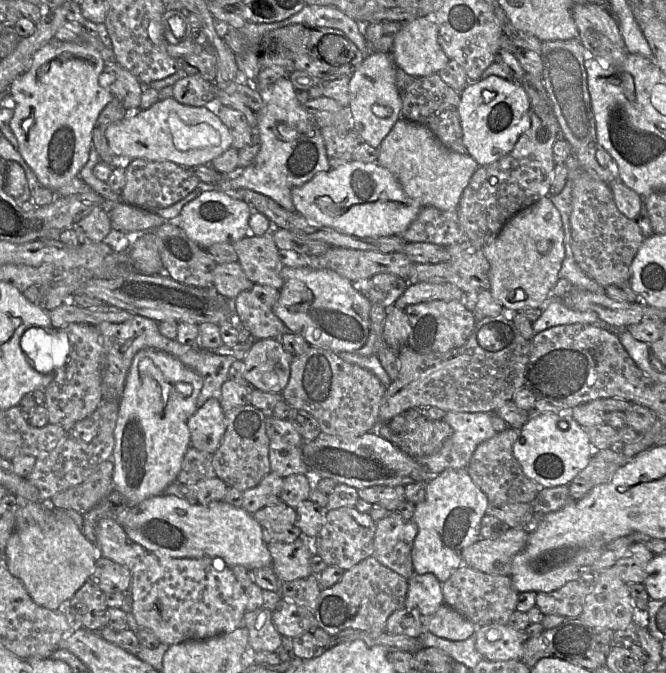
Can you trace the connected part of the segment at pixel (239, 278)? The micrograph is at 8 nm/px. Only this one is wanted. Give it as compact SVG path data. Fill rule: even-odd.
M238 262L218 263L213 273L212 286L229 300L253 286Z

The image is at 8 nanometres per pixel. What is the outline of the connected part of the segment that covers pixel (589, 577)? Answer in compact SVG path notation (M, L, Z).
M585 570L578 578L566 582L557 590L537 592L536 606L545 615L556 614L565 618L579 617L595 584L596 573L592 570Z

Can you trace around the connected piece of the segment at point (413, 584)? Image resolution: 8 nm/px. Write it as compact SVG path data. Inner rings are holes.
M415 573L408 579L405 608L417 609L423 616L431 616L443 604L442 582L434 574Z

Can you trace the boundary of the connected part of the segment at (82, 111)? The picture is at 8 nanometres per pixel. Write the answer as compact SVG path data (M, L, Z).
M54 40L35 53L30 67L9 86L8 94L14 102L10 126L17 138L19 153L41 184L52 191L79 176L89 159L93 129L99 114L114 98L109 90L114 78L105 71L104 62L107 61L101 53L87 43Z

